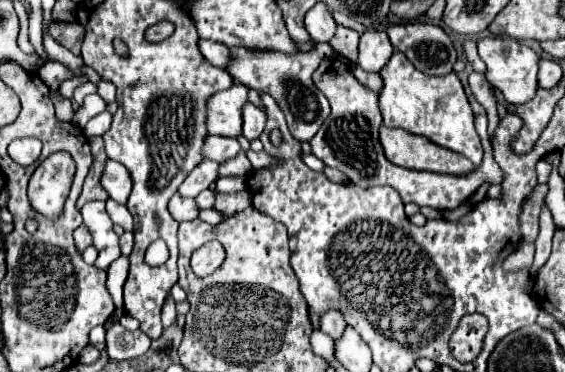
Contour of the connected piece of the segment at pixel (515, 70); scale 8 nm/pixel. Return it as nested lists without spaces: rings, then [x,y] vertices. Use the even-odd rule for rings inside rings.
[[[484,37],[478,41],[478,51],[476,51],[476,41],[470,39],[464,43],[464,51],[466,51],[466,59],[472,63],[472,69],[476,73],[482,73],[484,75],[484,63],[486,63],[486,79],[488,83],[492,83],[492,93],[496,97],[496,103],[504,105],[506,109],[512,105],[522,105],[522,103],[528,103],[536,97],[536,91],[538,91],[538,53],[532,51],[528,45],[516,41],[516,39],[500,39],[500,37]],[[498,89],[504,93],[504,97],[498,93]],[[506,101],[510,103],[506,103]]]

